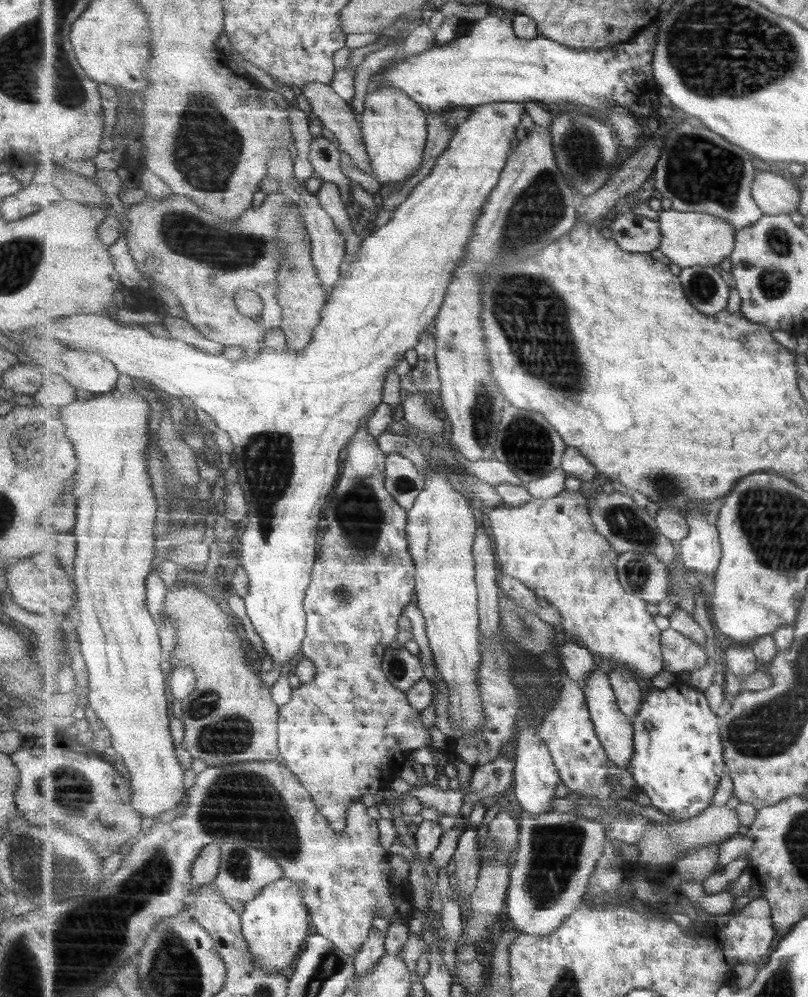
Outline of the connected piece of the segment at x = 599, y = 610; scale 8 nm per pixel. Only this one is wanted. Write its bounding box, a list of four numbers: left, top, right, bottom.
[487,490,663,680]

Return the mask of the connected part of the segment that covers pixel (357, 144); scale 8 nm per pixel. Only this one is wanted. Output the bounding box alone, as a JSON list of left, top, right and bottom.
[300,82,375,180]

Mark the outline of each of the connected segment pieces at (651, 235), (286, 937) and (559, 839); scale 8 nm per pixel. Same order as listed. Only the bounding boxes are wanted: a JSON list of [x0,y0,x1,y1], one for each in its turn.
[[609,210,661,253],[242,877,311,973],[505,808,607,937]]

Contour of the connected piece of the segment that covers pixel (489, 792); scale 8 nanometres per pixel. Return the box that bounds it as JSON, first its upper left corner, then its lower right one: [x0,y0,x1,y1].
[456,751,516,828]

